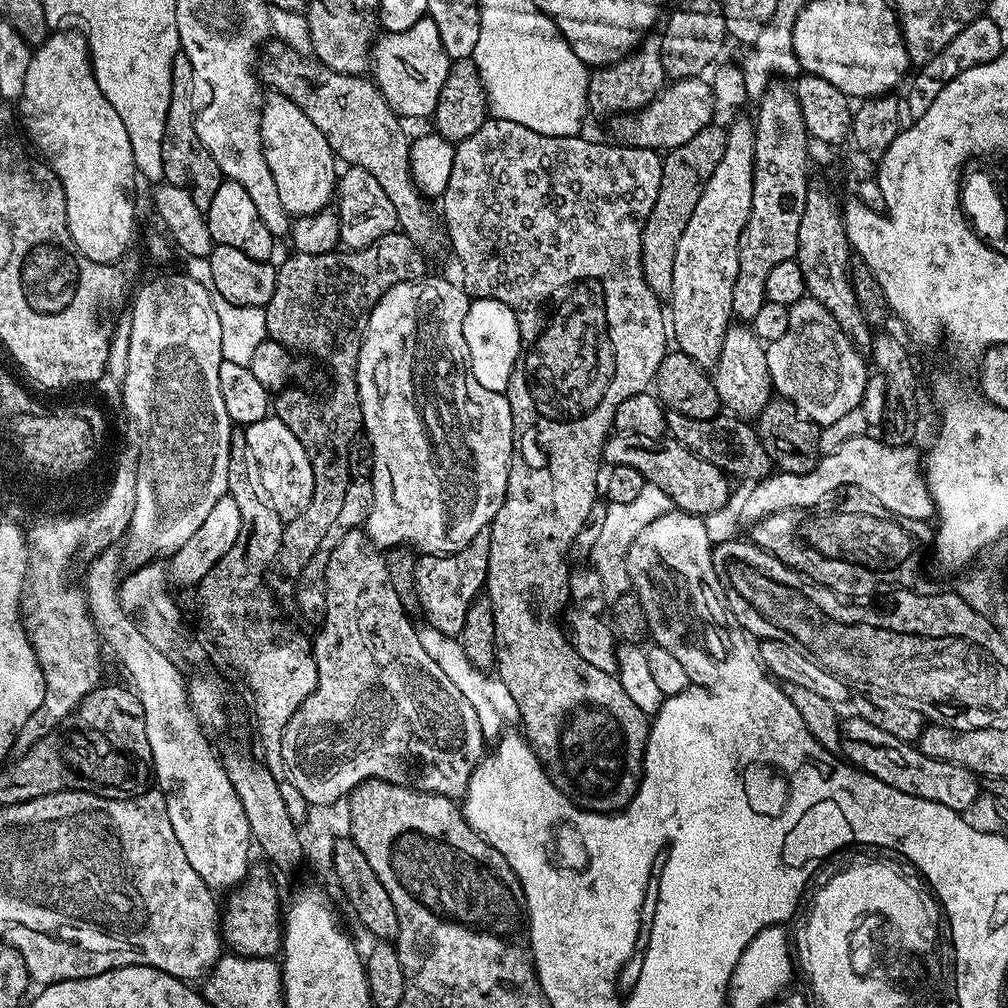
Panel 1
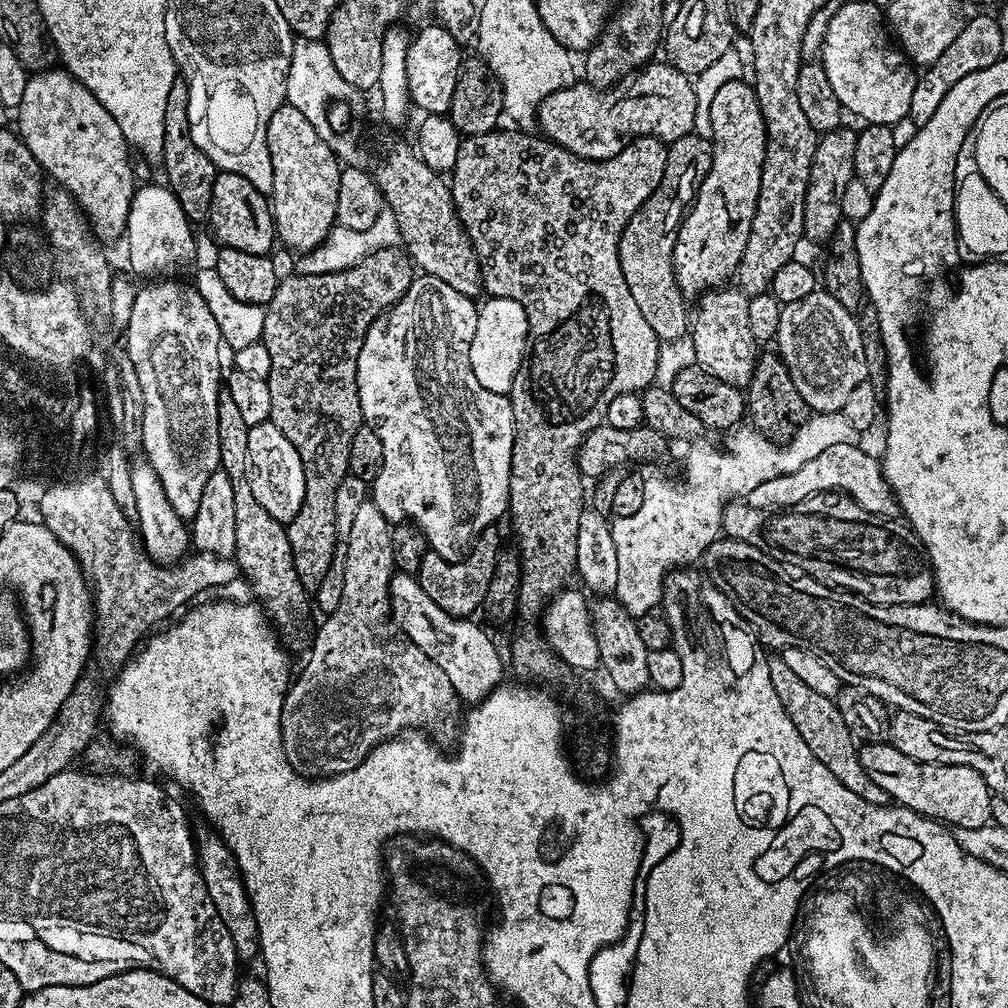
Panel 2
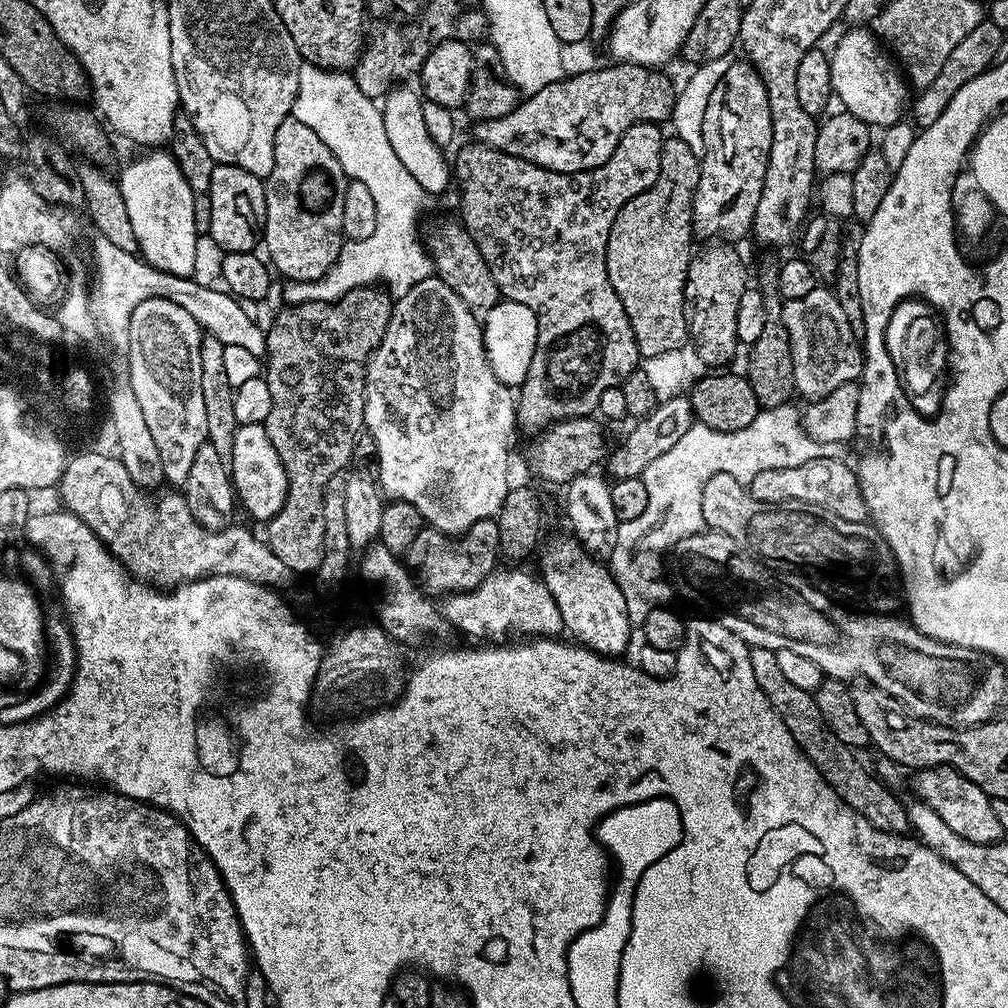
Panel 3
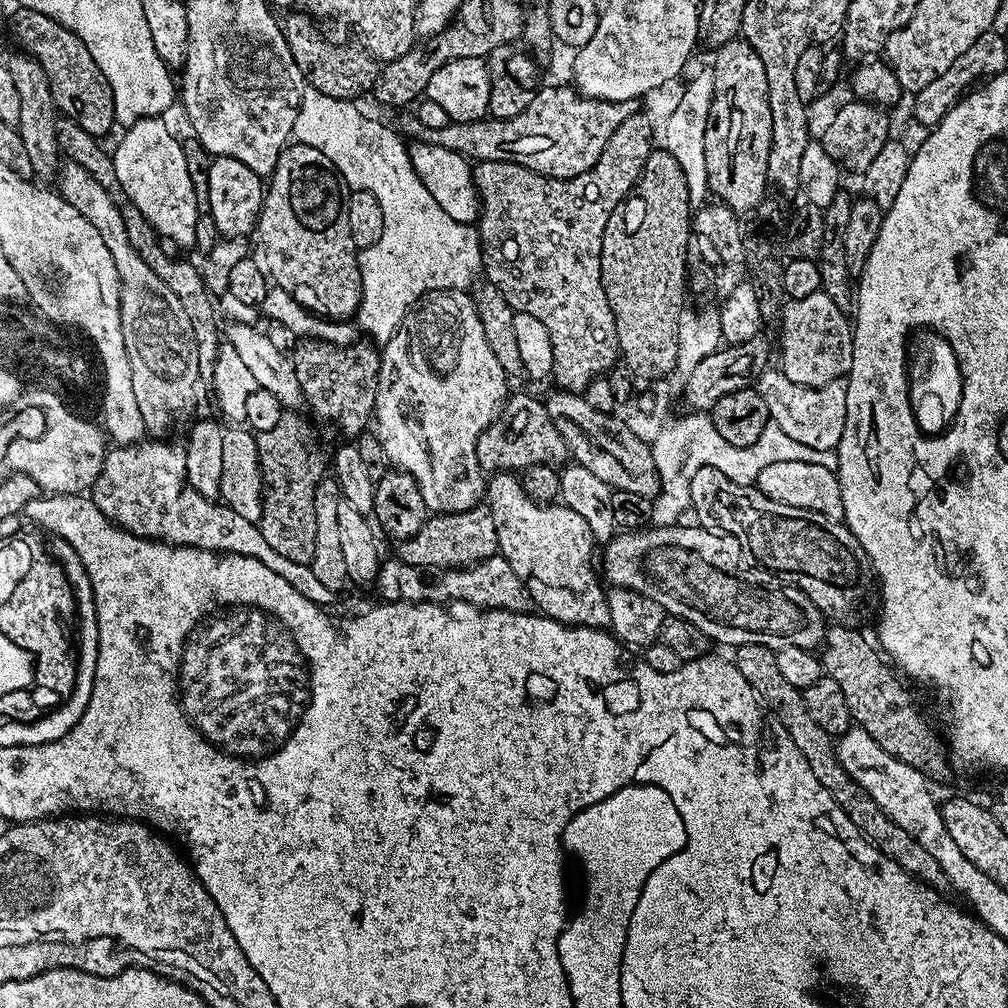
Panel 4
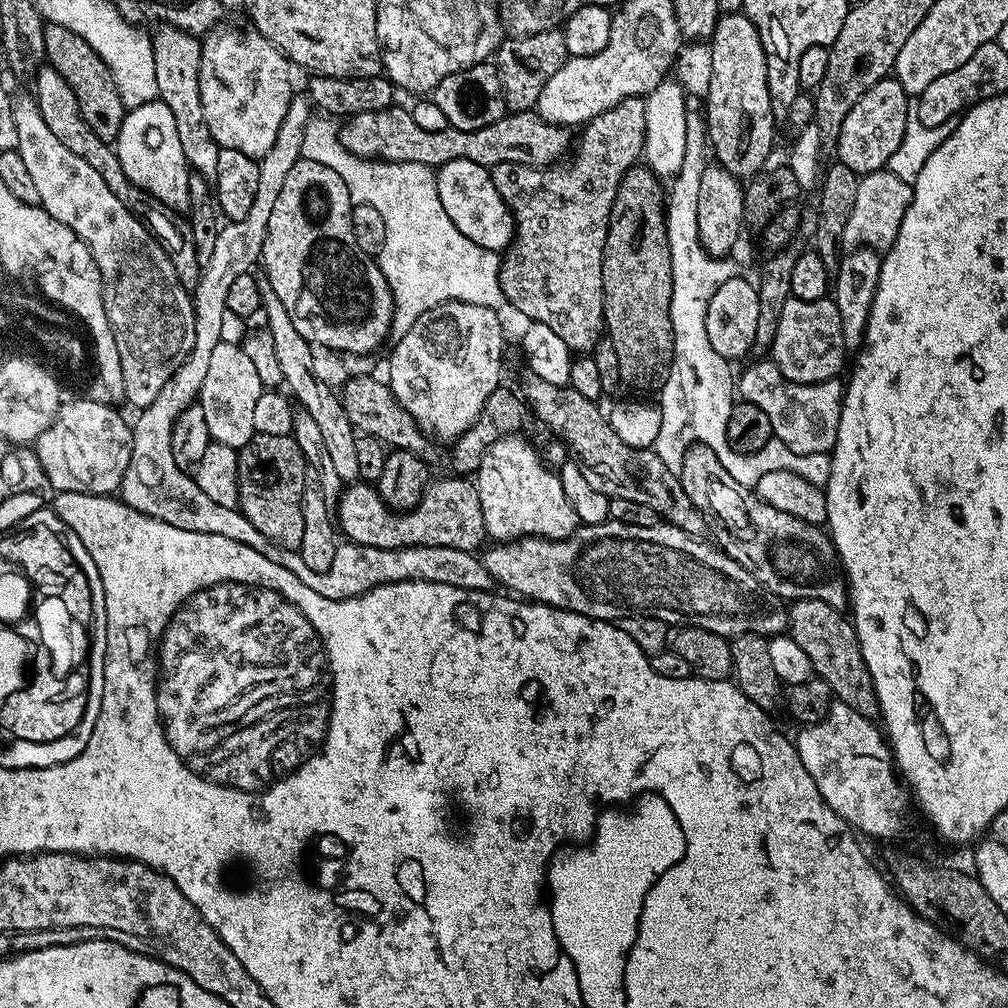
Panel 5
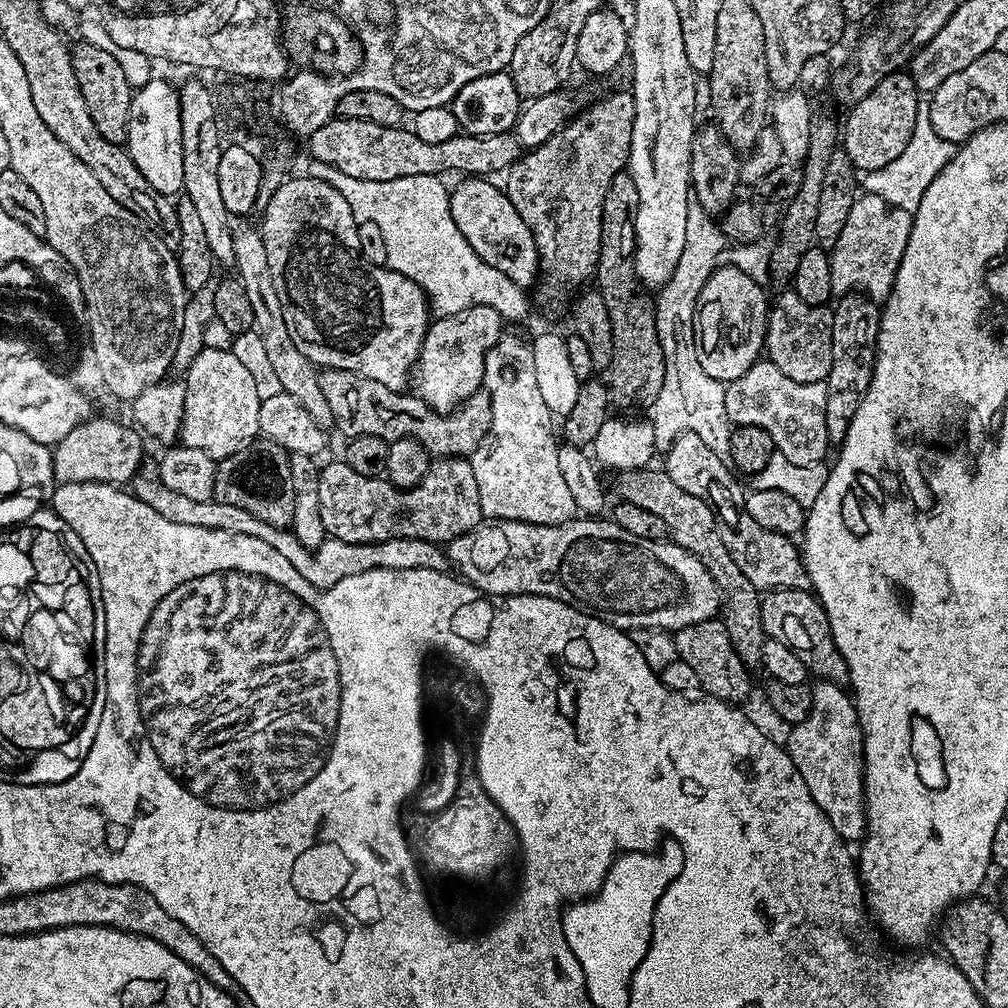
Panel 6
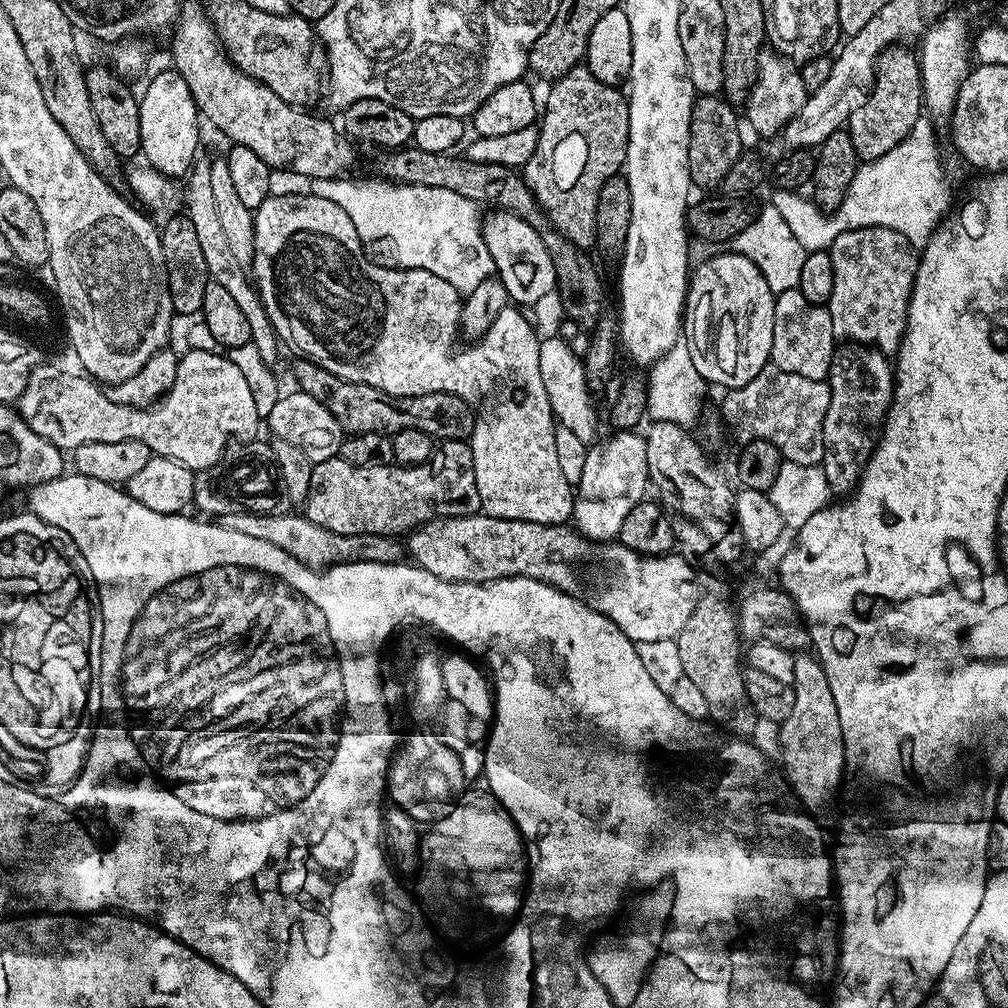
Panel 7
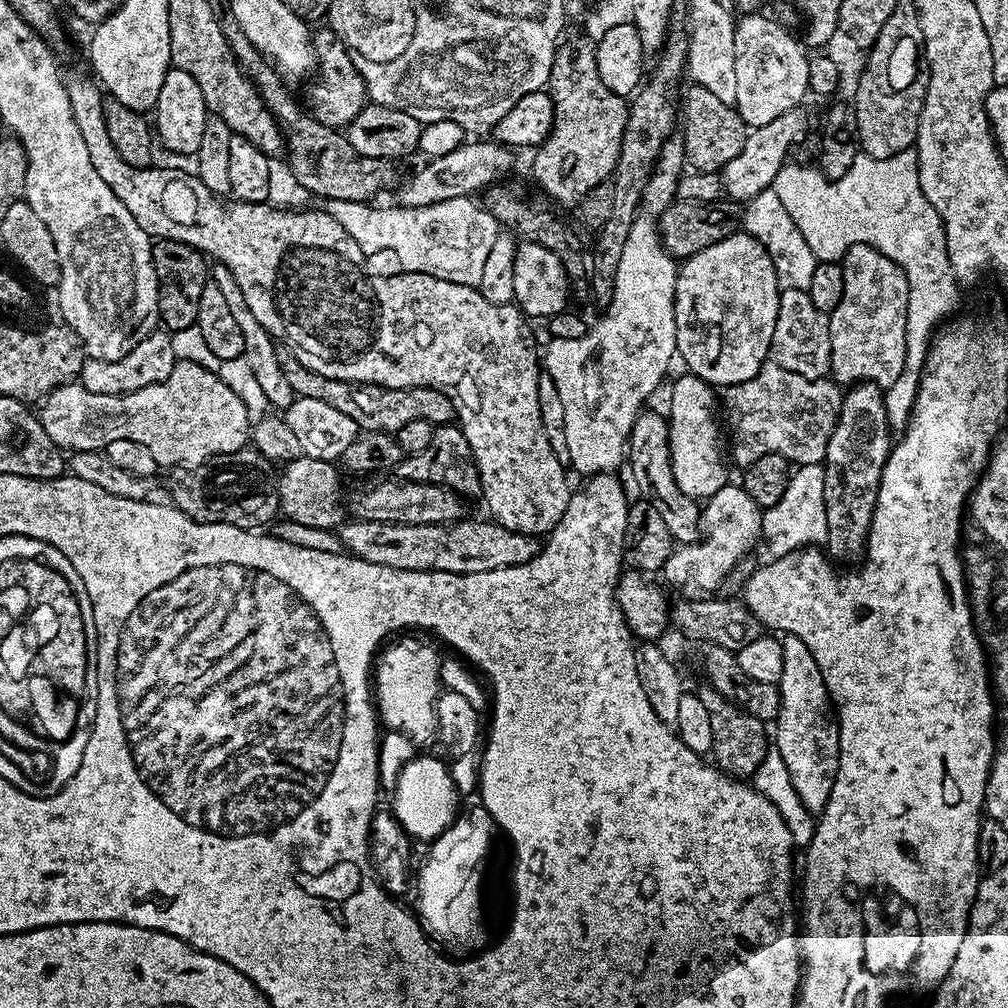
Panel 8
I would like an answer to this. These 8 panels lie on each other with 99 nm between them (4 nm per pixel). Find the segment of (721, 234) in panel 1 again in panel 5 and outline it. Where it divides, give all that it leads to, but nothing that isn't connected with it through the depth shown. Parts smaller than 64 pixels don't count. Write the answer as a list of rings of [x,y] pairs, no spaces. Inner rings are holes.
[[[743,11],[725,12],[716,22],[710,45],[713,61],[706,97],[707,143],[715,163],[738,178],[751,178],[765,171],[778,127],[766,82],[768,67],[762,38]]]

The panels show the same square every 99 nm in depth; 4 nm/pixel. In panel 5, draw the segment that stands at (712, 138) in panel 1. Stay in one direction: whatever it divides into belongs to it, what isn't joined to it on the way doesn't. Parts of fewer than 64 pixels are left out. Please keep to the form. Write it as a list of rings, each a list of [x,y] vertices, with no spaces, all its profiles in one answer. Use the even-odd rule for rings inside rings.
[[[637,166],[622,178],[620,193],[610,214],[604,247],[602,286],[606,338],[618,354],[618,369],[625,385],[640,392],[660,390],[670,374],[672,337],[671,260],[662,200],[651,196],[658,177],[647,166]]]

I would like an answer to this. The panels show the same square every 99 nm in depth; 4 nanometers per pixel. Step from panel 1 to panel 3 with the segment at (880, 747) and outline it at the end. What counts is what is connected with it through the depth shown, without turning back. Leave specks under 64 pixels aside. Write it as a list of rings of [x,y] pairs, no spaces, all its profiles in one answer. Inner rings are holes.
[[[921,768],[915,773],[916,793],[915,799],[921,800],[954,834],[962,834],[975,844],[995,844],[1005,835],[1005,832],[998,824],[997,815],[994,814],[991,805],[992,797],[981,790],[970,778],[966,778],[955,768]]]

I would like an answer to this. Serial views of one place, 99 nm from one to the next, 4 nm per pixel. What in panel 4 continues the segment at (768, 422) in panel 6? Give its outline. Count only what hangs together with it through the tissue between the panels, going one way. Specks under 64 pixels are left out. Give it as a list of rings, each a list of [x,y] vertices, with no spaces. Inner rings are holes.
[[[768,366],[755,377],[754,387],[766,402],[766,410],[771,423],[777,424],[783,434],[788,434],[794,442],[810,446],[814,450],[835,450],[840,447],[842,430],[846,426],[847,379],[826,382],[826,386],[807,388],[798,382],[790,382],[779,367]]]

